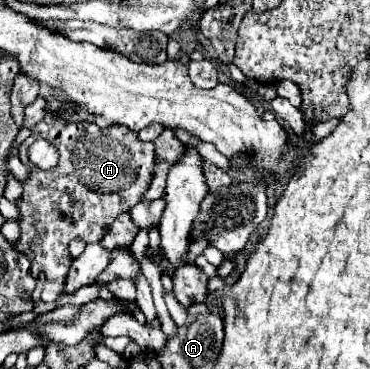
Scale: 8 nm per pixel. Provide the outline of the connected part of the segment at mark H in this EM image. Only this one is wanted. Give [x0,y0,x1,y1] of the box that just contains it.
[16,115,154,301]

